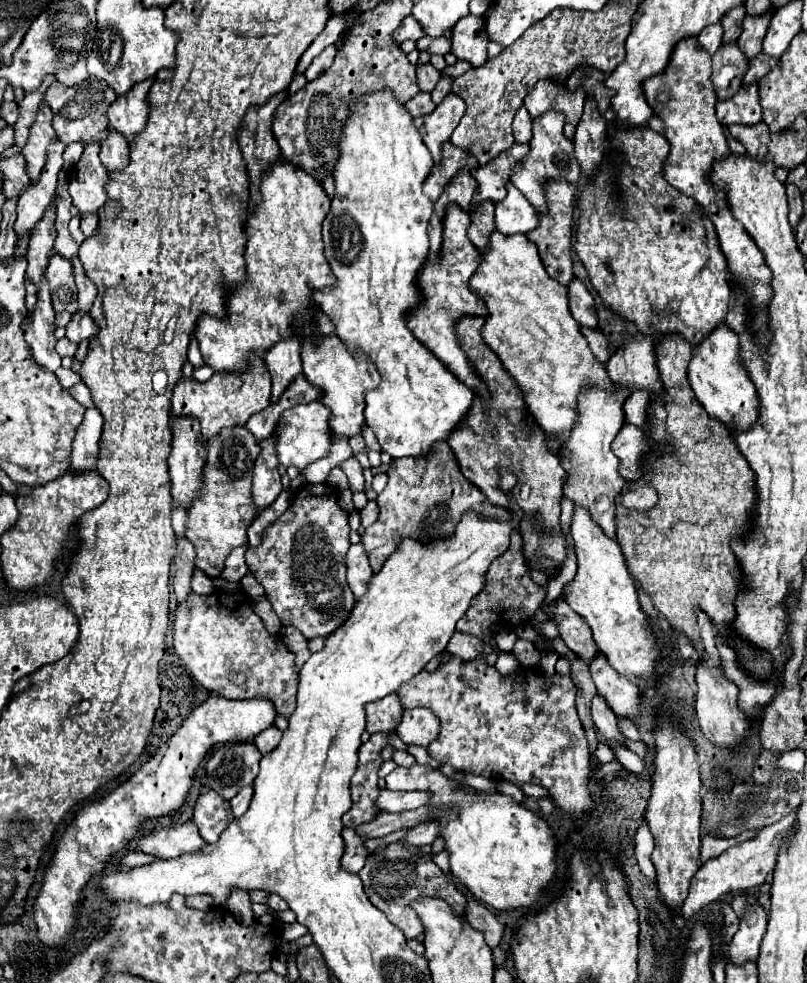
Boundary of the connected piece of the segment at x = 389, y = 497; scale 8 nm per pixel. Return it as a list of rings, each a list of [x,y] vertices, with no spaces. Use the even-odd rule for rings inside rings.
[[[437,442],[431,446],[431,452],[423,458],[399,458],[391,462],[389,482],[383,492],[377,494],[379,516],[361,536],[361,544],[367,550],[369,564],[373,572],[379,572],[389,554],[399,546],[405,536],[417,538],[421,542],[431,542],[435,538],[447,536],[453,532],[455,524],[461,520],[465,510],[475,510],[483,518],[509,520],[511,514],[487,500],[487,496],[473,486],[459,470],[455,456],[447,442]]]

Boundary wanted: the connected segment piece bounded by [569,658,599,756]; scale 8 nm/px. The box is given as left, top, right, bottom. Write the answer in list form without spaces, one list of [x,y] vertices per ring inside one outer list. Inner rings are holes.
[[[575,658],[571,660],[571,680],[577,688],[577,712],[579,712],[579,718],[583,722],[583,728],[587,732],[587,740],[589,740],[589,748],[591,748],[591,756],[595,754],[595,748],[597,748],[597,736],[593,732],[593,720],[591,720],[591,710],[589,710],[589,704],[591,704],[591,698],[595,696],[595,684],[591,680],[591,674],[589,674],[589,666],[581,660],[581,658]]]

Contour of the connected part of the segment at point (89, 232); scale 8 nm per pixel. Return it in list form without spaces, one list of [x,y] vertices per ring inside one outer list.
[[[83,214],[81,216],[81,230],[85,236],[93,236],[97,232],[97,216],[95,214]]]

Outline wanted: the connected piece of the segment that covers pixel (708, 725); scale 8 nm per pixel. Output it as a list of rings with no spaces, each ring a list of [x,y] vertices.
[[[699,612],[697,618],[699,618],[699,630],[701,630],[701,642],[703,642],[701,660],[697,664],[697,674],[695,674],[695,680],[697,680],[697,696],[695,696],[697,720],[701,726],[701,732],[709,738],[709,742],[713,742],[715,746],[731,748],[731,744],[739,744],[743,740],[743,736],[747,734],[749,720],[737,708],[737,696],[739,696],[737,686],[733,682],[725,680],[725,676],[723,676],[719,650],[715,646],[715,632],[713,632],[715,626],[713,626],[711,618],[705,612]]]

